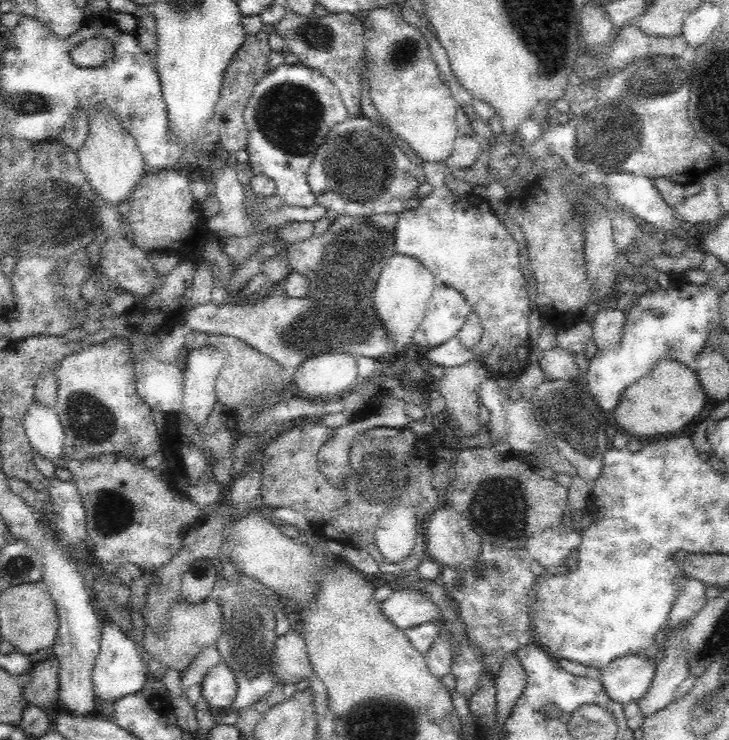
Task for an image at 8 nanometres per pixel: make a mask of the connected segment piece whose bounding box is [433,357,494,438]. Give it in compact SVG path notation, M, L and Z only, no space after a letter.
M476 357L462 366L445 369L445 375L440 379L433 379L435 388L445 398L445 409L450 414L450 422L454 426L456 436L466 438L474 436L481 428L480 407L482 405L479 397L479 386L487 378L493 378L492 371L484 367Z

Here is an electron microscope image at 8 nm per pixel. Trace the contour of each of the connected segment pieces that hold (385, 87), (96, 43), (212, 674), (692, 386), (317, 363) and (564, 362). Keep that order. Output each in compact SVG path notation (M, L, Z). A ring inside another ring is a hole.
M394 2L382 8L371 10L363 21L365 37L365 66L363 77L370 81L370 98L378 108L380 121L389 126L390 132L407 142L414 152L426 162L440 162L452 152L452 144L457 137L456 114L460 106L455 102L452 87L443 79L440 70L432 59L429 40L421 28L411 26L402 17L401 5Z
M92 37L72 48L72 61L83 68L97 68L110 60L113 52L113 43L108 38Z
M223 661L212 668L203 682L201 696L211 707L228 708L234 702L237 693L237 680L233 670Z
M664 358L658 360L648 374L644 374L624 389L612 416L614 422L622 426L622 432L628 437L671 435L684 428L688 422L692 422L692 418L696 418L702 412L706 399L706 391L693 366Z
M320 352L293 373L295 390L310 398L346 395L357 387L359 357L347 352Z
M560 346L543 351L538 364L548 380L568 379L574 382L577 376L575 354Z

